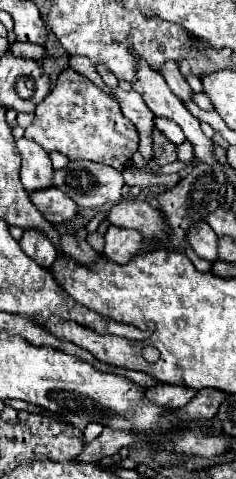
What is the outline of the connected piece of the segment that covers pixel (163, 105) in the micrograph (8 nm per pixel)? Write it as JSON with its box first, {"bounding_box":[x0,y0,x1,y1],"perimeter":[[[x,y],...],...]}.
{"bounding_box":[132,60,220,164],"perimeter":[[[140,60],[138,66],[138,80],[132,84],[132,88],[144,98],[146,106],[154,112],[158,118],[174,120],[186,134],[186,140],[194,146],[194,154],[198,162],[206,164],[220,164],[214,156],[214,142],[204,136],[200,130],[200,122],[188,112],[188,108],[178,100],[170,88],[166,88],[166,80],[154,70],[148,68],[146,62]]]}

